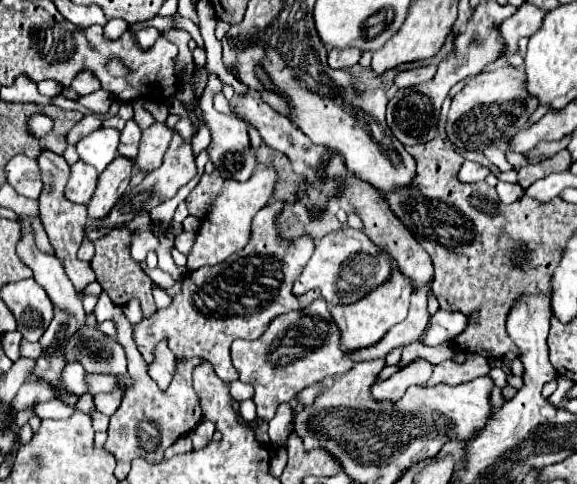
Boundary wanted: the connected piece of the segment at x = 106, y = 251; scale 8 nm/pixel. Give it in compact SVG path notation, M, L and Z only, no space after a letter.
M142 214L142 216L136 216L136 220L130 220L128 224L122 224L118 228L112 228L106 236L102 236L102 238L98 238L94 242L96 244L96 256L90 262L92 270L96 272L96 280L100 282L102 290L110 296L110 300L116 306L124 306L132 298L138 298L140 300L140 306L142 306L144 318L150 318L156 312L156 304L154 304L154 298L152 298L152 280L142 270L140 262L136 262L132 258L132 254L130 254L130 240L132 240L132 236L136 234L138 228L144 228L148 224L152 224L150 214Z

